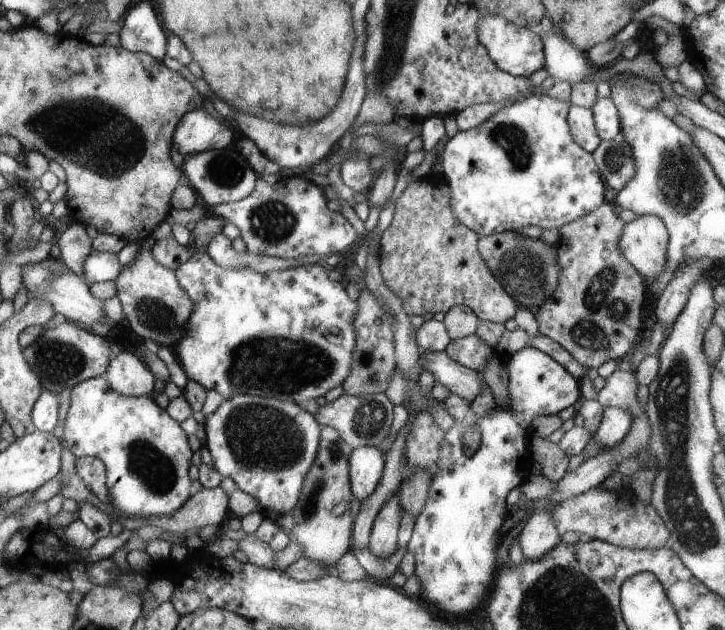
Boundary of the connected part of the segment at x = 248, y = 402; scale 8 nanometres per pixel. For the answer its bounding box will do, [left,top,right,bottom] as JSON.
[205,393,320,517]

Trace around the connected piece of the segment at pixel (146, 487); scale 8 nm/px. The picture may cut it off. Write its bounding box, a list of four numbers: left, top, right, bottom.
[61,376,192,518]

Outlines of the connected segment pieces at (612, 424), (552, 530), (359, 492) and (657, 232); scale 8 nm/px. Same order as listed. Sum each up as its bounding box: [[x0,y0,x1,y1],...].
[[593,406,634,450],[519,509,561,559],[350,446,385,503],[620,215,669,280]]

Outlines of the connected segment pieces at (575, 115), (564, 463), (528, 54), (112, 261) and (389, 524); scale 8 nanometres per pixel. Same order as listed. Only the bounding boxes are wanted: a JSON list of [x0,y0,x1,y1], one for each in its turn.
[[568,106,602,154],[527,434,569,483],[477,13,544,79],[83,250,123,283],[368,492,401,560]]

